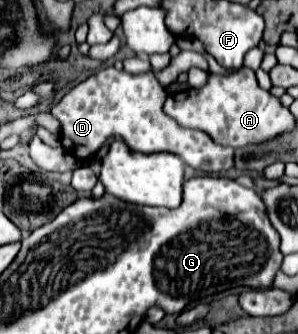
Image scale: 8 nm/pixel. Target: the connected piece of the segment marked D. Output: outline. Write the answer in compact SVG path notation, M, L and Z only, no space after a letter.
M105 68L69 90L61 102L51 108L51 114L61 122L63 148L83 162L95 156L109 138L119 136L133 150L171 152L185 164L209 174L233 168L231 148L221 148L205 132L177 126L175 120L169 120L163 114L161 108L166 98L167 93L153 72L129 74L125 70Z

